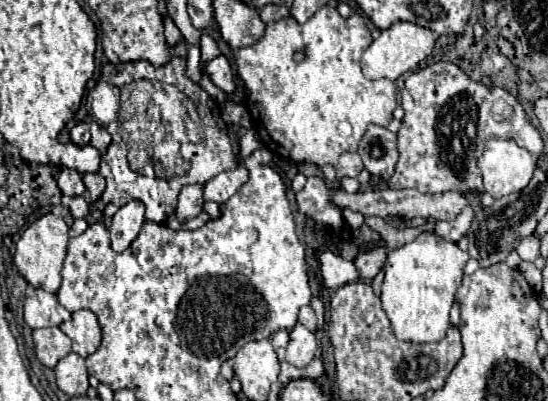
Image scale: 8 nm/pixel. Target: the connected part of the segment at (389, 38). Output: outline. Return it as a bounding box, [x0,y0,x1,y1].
[362,22,436,80]

